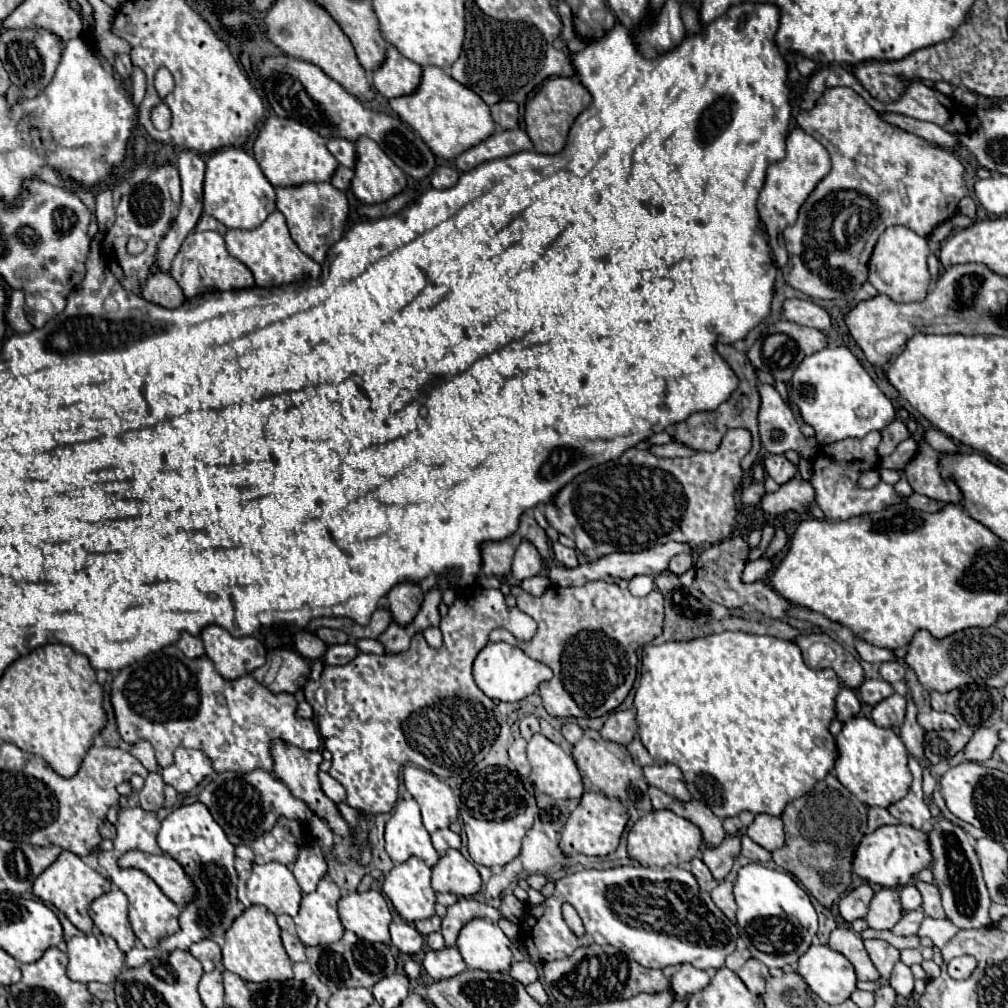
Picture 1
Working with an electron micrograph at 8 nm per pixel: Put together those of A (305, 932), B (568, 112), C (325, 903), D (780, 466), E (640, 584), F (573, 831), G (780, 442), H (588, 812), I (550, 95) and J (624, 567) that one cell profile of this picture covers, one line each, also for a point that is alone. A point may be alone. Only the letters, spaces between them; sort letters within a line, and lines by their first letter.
A C
B I
D
E
F H
G
J

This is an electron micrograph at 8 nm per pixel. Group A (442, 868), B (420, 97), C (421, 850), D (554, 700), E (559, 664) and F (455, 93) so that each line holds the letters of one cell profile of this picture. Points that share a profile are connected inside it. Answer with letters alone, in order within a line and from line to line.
A
B F
C
D E

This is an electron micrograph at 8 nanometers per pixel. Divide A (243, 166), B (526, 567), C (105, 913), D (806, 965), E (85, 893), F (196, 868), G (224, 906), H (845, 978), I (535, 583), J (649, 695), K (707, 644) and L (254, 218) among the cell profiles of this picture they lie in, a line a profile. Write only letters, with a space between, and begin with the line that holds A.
A L
B
C
D H
E
F G
I
J K

